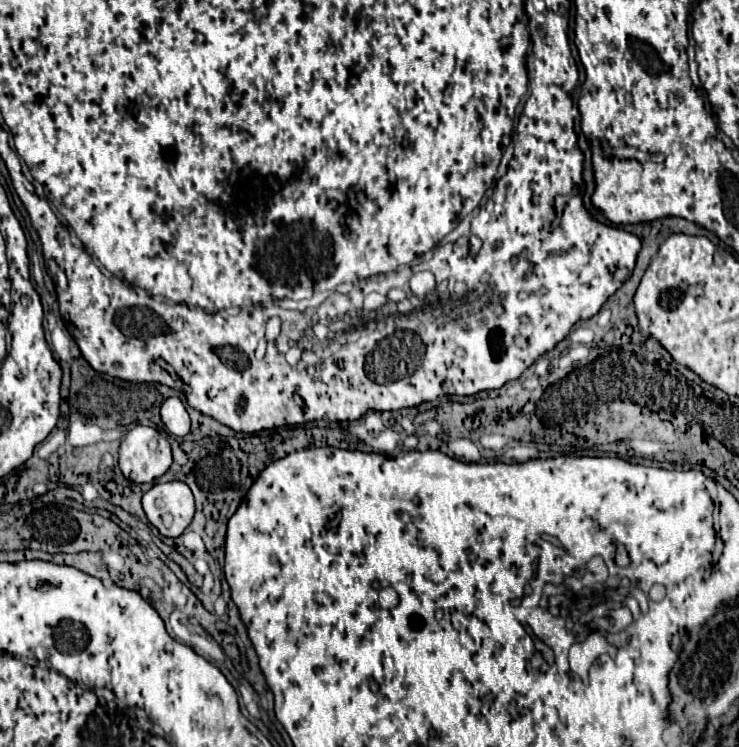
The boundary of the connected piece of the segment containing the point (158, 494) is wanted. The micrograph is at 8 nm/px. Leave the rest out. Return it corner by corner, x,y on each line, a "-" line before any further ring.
182,481
154,484
144,493
142,505
148,521
164,537
180,537
195,514
194,496

